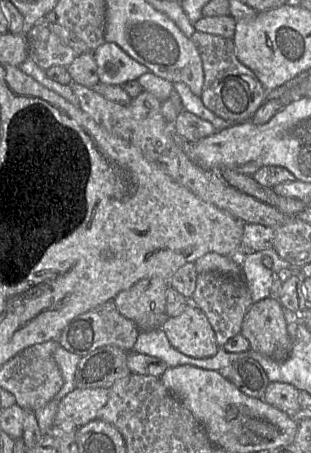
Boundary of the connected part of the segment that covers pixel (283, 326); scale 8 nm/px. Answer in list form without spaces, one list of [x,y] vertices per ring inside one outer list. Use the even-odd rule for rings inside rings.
[[[272,296],[253,303],[243,319],[241,334],[253,351],[277,362],[286,361],[291,354],[284,307]]]

